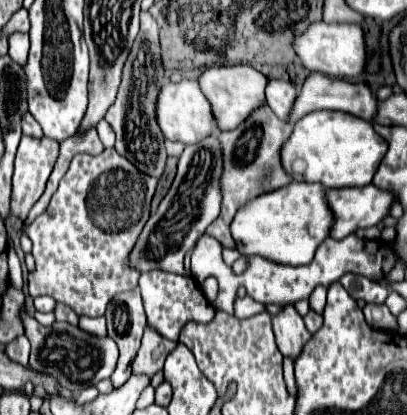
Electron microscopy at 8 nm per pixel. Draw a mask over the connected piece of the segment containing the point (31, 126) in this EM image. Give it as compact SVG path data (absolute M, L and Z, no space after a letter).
M26 112L26 114L24 114L22 132L24 132L24 134L30 134L30 136L36 136L36 138L40 138L40 136L42 136L42 128L38 126L38 122L34 122L34 118L30 116L30 112Z

